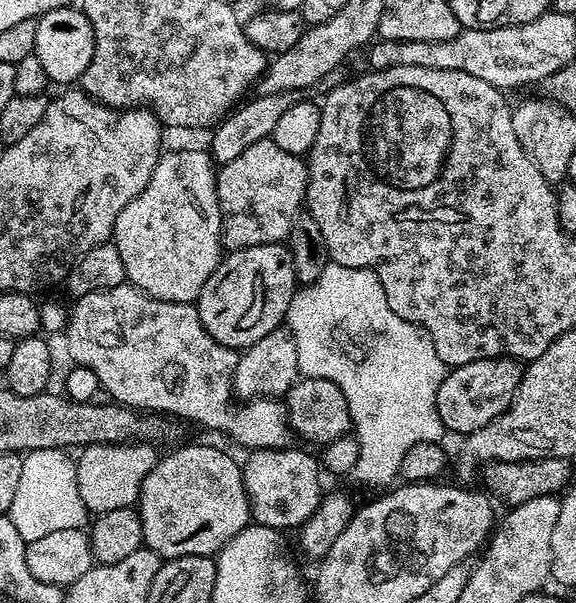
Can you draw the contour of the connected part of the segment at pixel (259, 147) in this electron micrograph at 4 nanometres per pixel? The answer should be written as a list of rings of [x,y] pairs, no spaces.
[[[273,137],[256,140],[236,160],[221,163],[218,170],[218,199],[220,200],[220,216],[222,217],[222,244],[227,251],[233,252],[263,246],[273,242],[285,243],[298,213],[303,213],[308,184],[307,163],[299,155],[284,152],[277,146]]]

